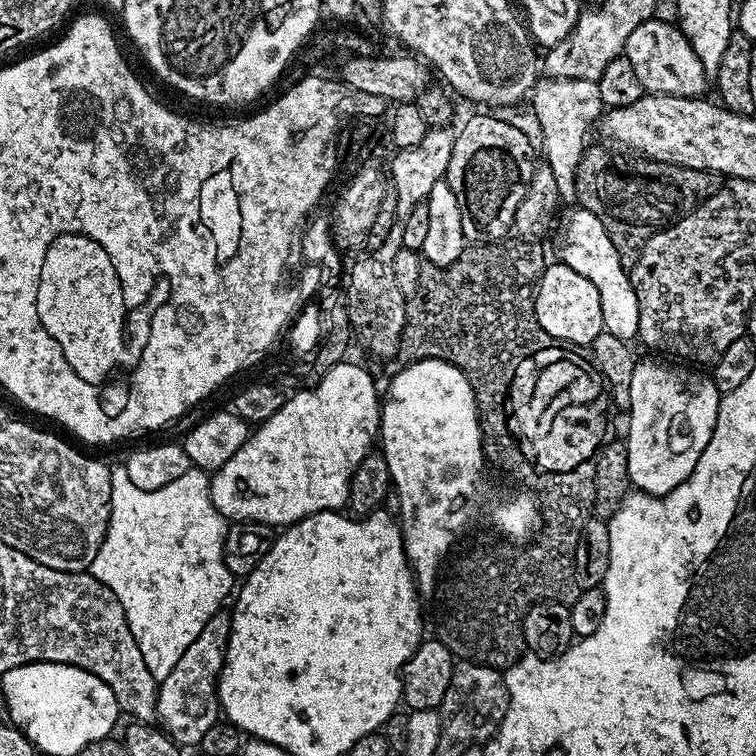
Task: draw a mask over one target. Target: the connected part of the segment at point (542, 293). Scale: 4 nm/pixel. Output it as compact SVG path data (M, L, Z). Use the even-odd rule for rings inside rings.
M563 262L549 263L541 274L536 285L536 317L550 334L559 340L571 344L591 345L594 338L604 331L602 322L602 302L598 298L598 290L594 290L594 282L590 278L582 278L578 270L570 270Z

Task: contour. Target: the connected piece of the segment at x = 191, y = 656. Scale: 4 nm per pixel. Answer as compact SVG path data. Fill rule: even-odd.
M227 611L215 612L202 626L202 634L186 646L186 654L178 658L174 670L159 681L156 689L156 715L159 723L166 729L168 736L180 746L198 746L202 734L210 730L221 719L220 699L216 697L216 685L220 682L220 671L226 658L228 639L232 629L232 617Z

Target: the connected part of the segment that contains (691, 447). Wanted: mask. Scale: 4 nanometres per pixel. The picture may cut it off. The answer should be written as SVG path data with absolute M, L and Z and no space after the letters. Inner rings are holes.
M641 359L634 366L634 378L630 381L630 406L627 408L630 416L630 434L626 439L629 478L633 489L645 492L648 496L665 496L670 490L686 482L686 478L690 478L694 466L698 466L698 458L702 458L702 450L706 450L714 434L720 409L722 393L714 386L711 375L699 376L696 373L699 371L689 370L684 366L676 367L680 368Z

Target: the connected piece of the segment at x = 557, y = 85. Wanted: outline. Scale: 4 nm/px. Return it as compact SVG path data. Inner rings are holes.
M544 78L537 83L531 93L532 108L536 111L536 120L540 123L540 132L544 135L543 163L554 174L558 182L558 194L561 201L576 200L576 171L589 147L588 131L602 115L602 105L595 80L553 80Z

